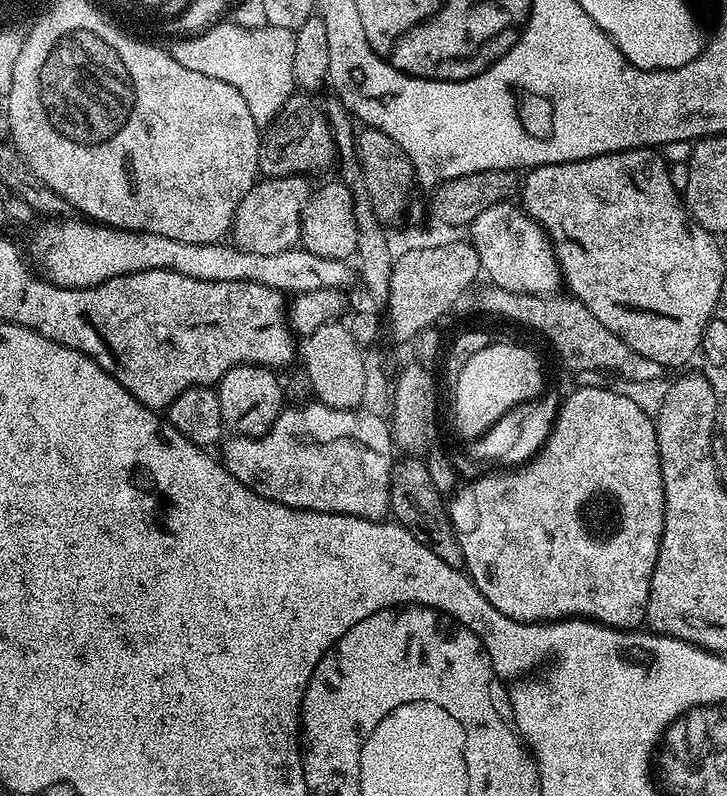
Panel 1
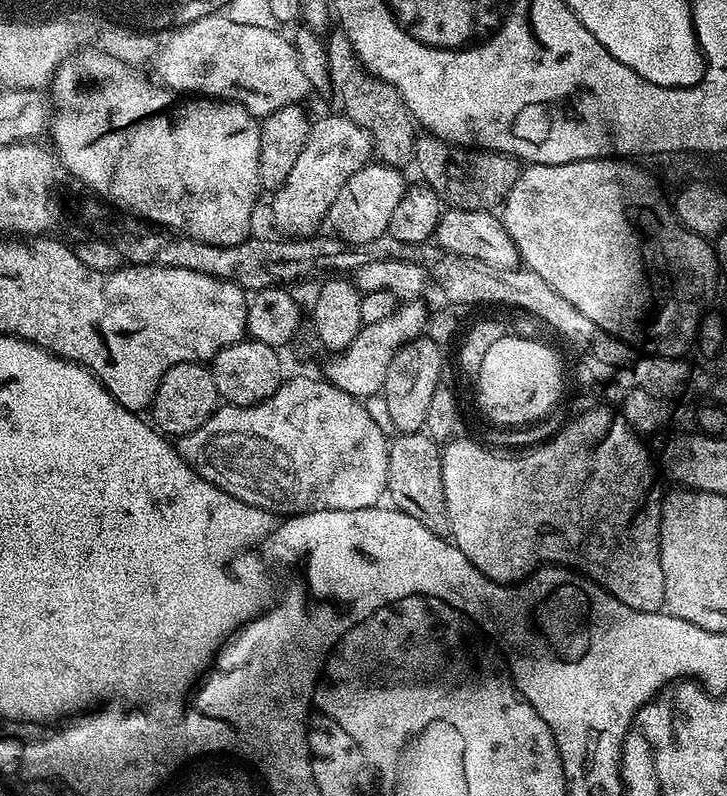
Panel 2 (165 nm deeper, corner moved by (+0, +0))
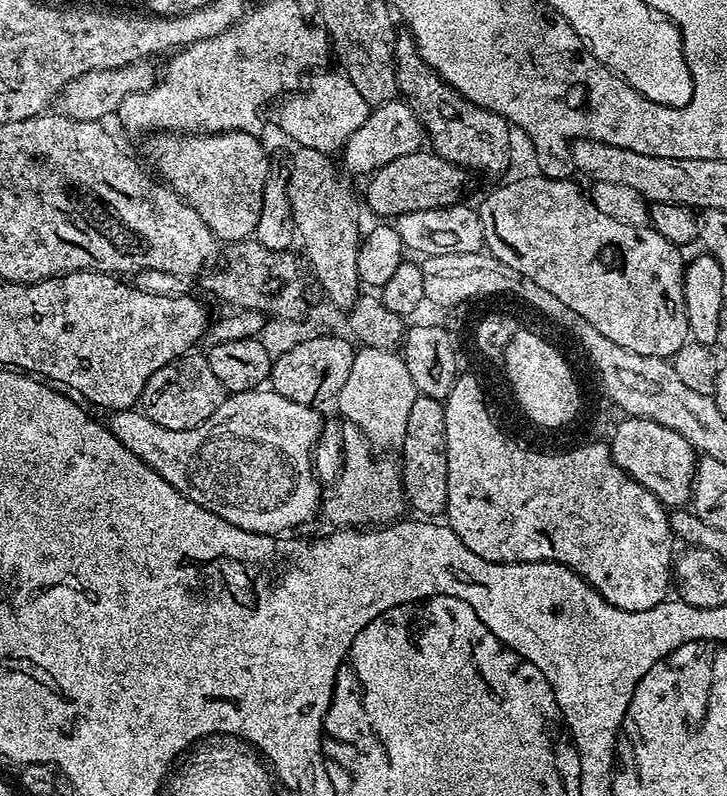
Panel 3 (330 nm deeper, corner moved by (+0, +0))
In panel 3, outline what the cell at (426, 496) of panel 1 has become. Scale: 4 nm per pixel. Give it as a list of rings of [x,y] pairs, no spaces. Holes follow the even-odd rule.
[[[418,395],[409,411],[404,443],[404,457],[398,463],[402,496],[412,503],[413,513],[436,518],[448,506],[448,455],[446,454],[446,422],[443,401]]]

